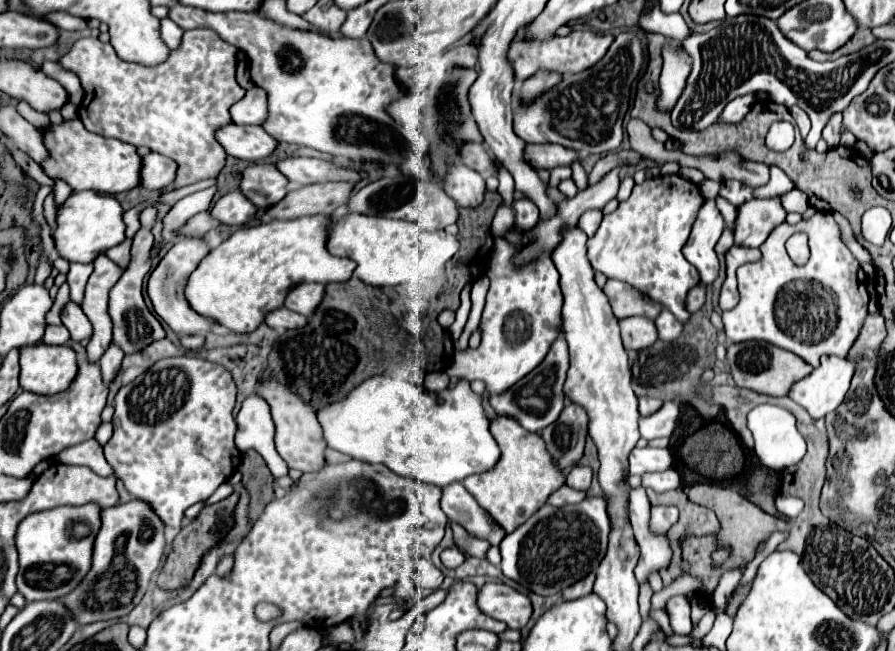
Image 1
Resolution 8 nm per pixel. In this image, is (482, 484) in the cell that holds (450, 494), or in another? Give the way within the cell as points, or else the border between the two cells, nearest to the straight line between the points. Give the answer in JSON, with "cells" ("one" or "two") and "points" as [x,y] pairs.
{"cells":"two","points":[[463,482],[464,488],[472,494],[476,502],[484,510],[490,513],[490,516],[497,522],[497,525],[504,529],[507,535]]}

